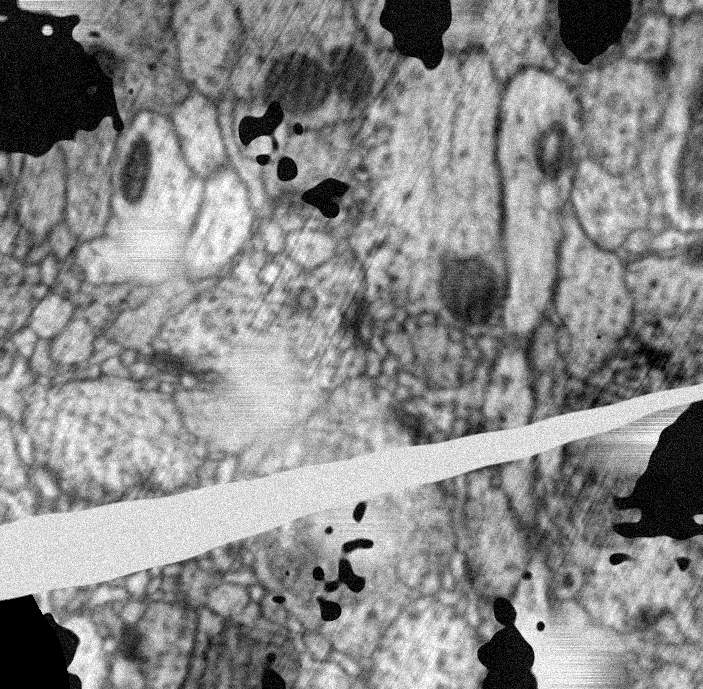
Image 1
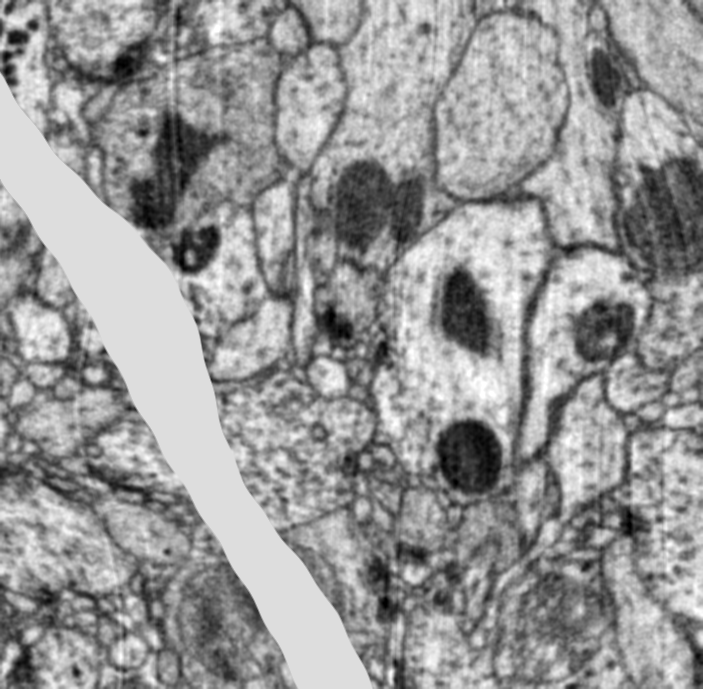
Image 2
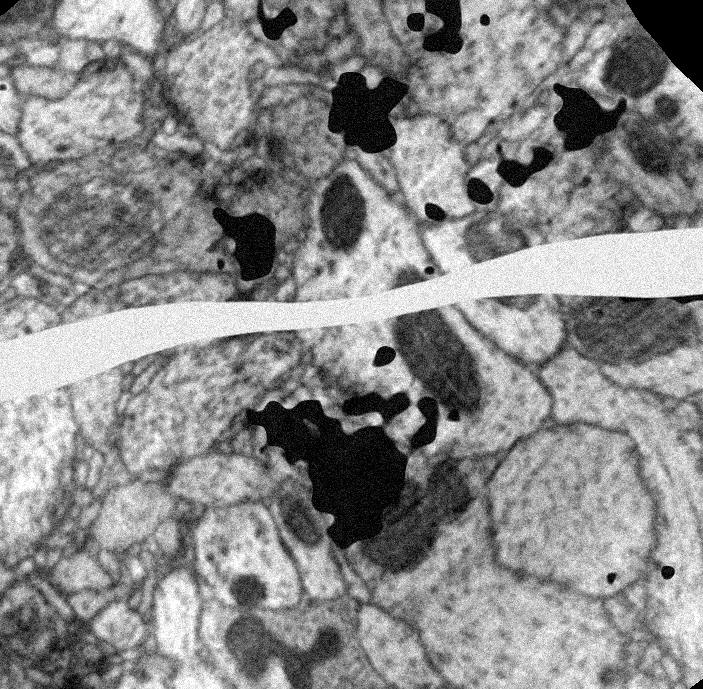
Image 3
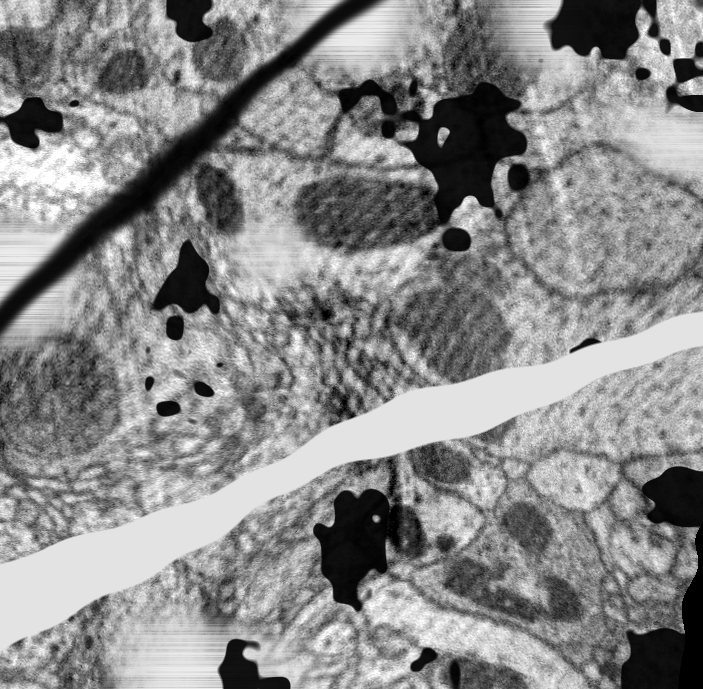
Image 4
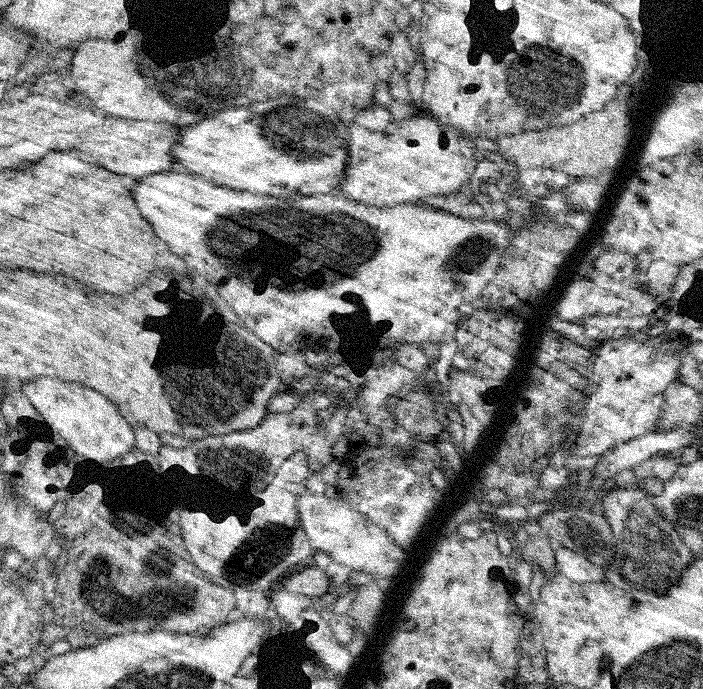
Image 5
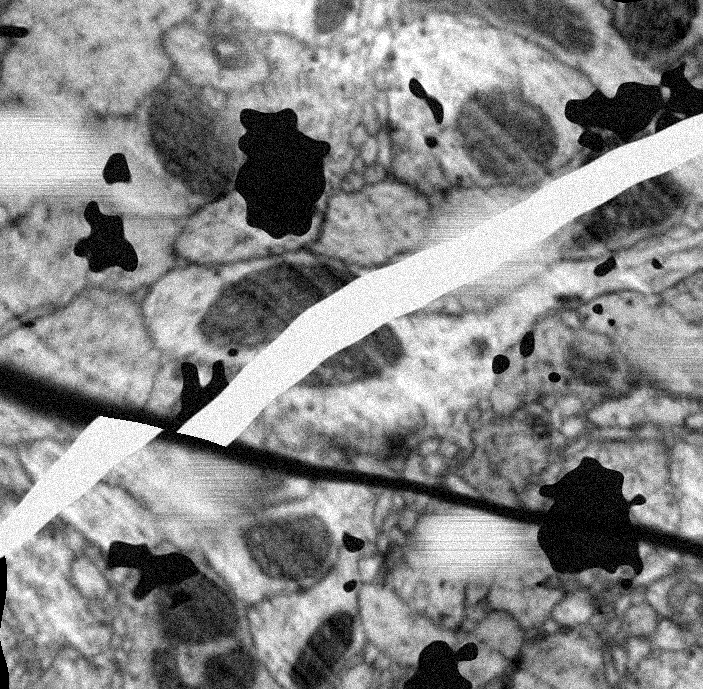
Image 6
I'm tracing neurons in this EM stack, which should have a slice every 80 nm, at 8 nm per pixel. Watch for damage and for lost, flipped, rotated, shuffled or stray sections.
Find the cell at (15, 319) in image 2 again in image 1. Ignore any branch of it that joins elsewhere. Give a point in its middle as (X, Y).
(106, 262)

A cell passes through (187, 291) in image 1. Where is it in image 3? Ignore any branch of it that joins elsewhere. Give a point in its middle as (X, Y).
(122, 515)

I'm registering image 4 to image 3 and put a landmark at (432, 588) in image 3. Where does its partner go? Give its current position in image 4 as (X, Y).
(537, 358)

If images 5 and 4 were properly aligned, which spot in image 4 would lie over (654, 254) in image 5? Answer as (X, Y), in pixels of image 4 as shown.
(64, 205)

